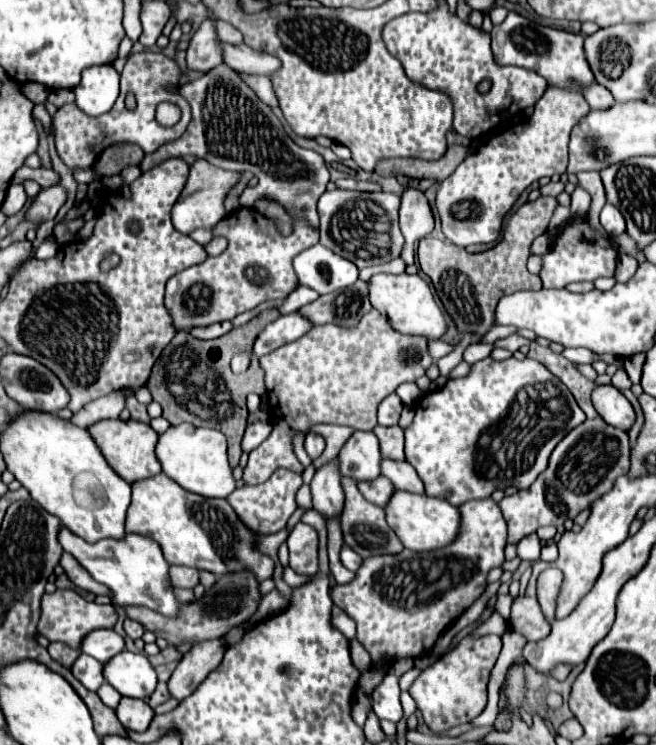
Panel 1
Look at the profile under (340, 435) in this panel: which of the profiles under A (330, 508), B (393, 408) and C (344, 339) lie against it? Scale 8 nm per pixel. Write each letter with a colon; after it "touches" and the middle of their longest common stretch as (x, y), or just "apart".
A: touches (326, 462)
B: apart
C: touches (332, 424)

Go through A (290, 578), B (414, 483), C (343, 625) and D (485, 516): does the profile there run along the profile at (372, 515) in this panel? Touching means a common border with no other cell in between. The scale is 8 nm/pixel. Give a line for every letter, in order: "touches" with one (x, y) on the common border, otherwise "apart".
A: apart
B: apart
C: apart
D: touches (384, 554)

